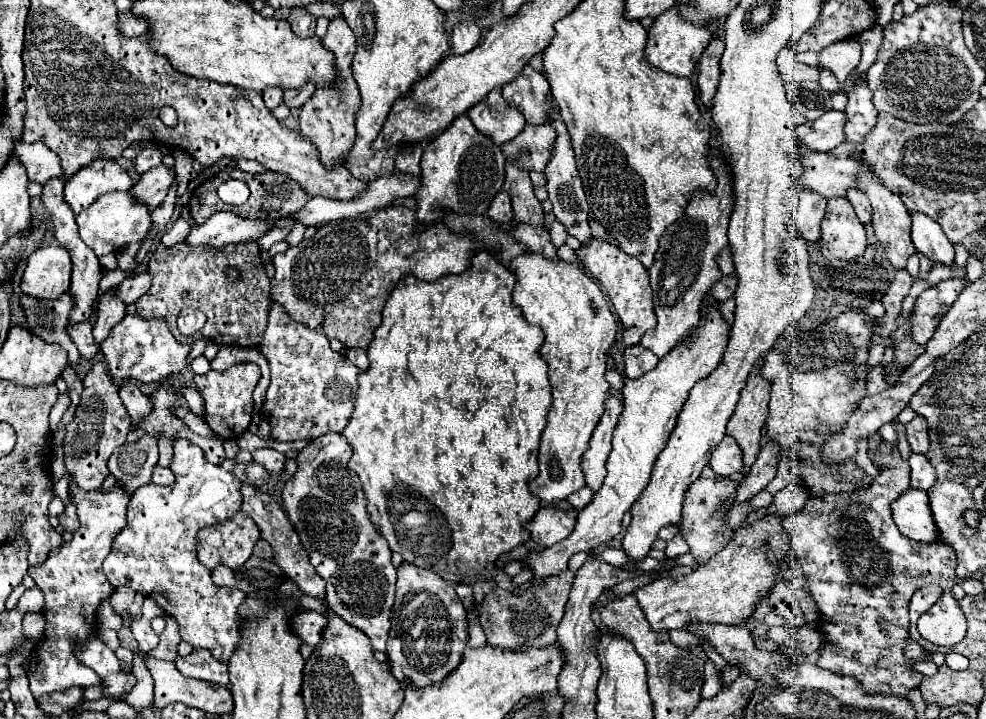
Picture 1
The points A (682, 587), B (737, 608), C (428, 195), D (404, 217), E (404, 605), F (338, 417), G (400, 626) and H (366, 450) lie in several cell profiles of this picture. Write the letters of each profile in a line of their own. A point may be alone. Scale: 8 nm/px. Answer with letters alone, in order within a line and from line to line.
A B
C
D
E G
F
H

